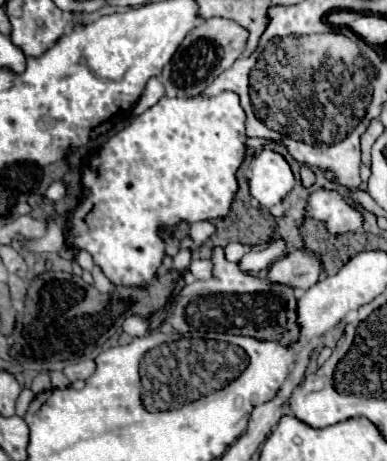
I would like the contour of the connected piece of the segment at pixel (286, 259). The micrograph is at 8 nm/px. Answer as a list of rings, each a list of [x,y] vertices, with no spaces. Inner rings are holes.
[[[295,250],[269,266],[267,282],[307,290],[319,280],[319,274],[321,274],[321,266],[317,258],[313,254],[303,254]]]

